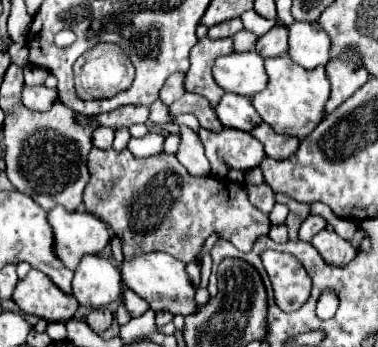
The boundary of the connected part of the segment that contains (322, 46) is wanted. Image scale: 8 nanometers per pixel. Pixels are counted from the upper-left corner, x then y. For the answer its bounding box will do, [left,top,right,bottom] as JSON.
[288,22,330,68]

